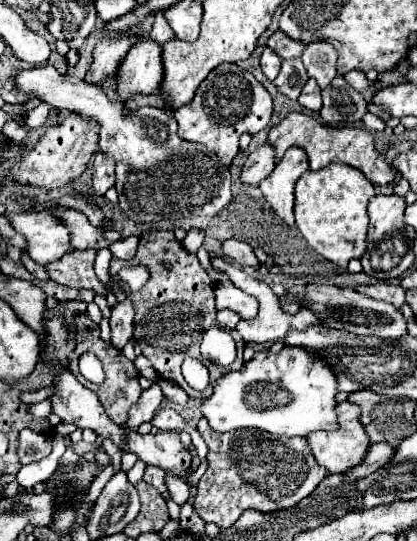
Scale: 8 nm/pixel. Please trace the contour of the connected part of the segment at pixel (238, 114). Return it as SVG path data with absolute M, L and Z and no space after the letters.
M222 63L214 69L204 83L198 87L194 99L174 111L178 121L178 135L186 141L196 141L212 149L222 165L230 167L232 159L238 155L238 139L242 133L262 131L272 117L272 97L256 81L256 77L234 63Z

